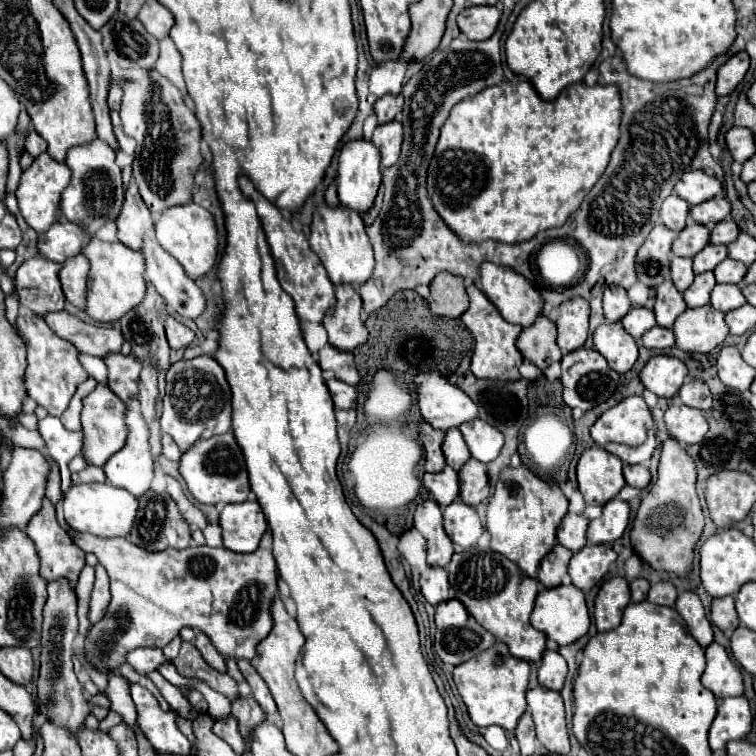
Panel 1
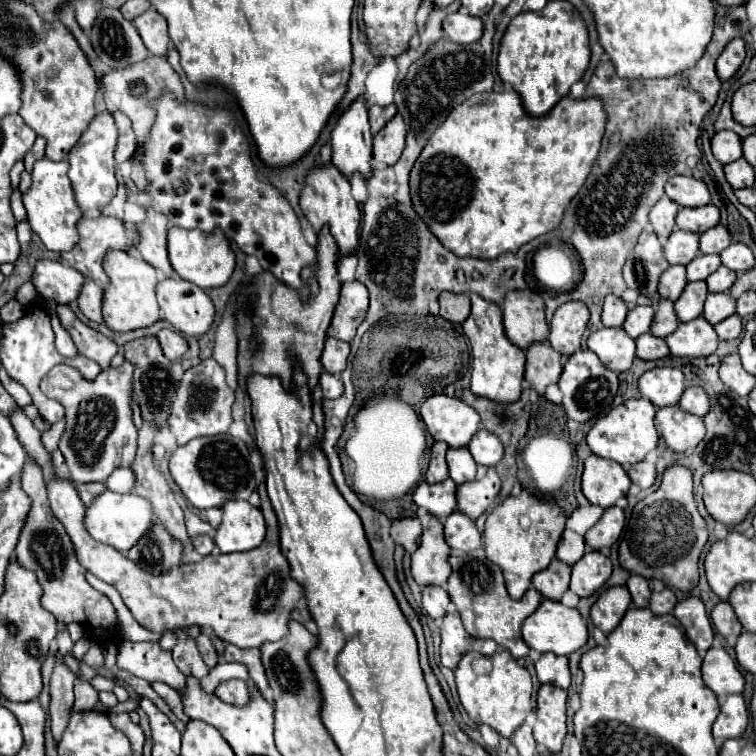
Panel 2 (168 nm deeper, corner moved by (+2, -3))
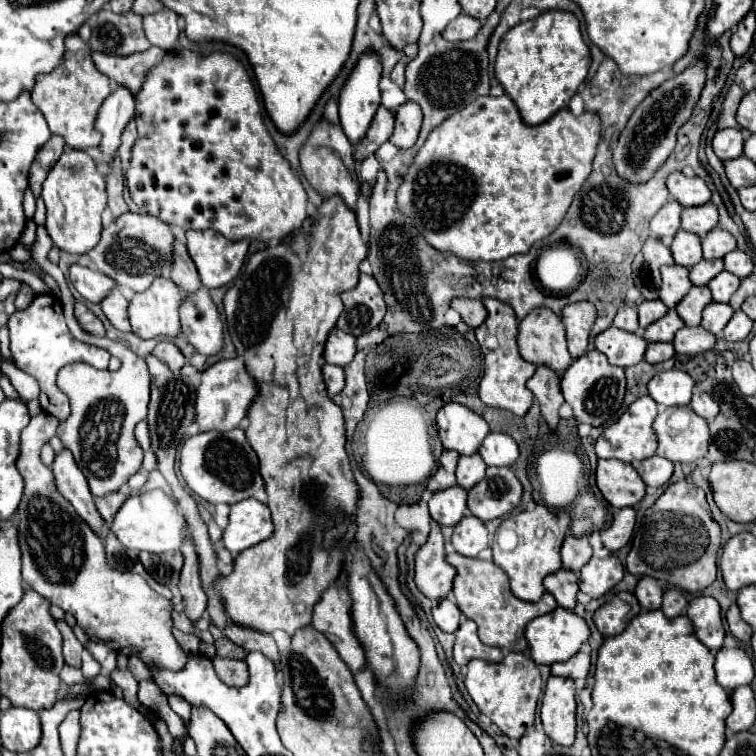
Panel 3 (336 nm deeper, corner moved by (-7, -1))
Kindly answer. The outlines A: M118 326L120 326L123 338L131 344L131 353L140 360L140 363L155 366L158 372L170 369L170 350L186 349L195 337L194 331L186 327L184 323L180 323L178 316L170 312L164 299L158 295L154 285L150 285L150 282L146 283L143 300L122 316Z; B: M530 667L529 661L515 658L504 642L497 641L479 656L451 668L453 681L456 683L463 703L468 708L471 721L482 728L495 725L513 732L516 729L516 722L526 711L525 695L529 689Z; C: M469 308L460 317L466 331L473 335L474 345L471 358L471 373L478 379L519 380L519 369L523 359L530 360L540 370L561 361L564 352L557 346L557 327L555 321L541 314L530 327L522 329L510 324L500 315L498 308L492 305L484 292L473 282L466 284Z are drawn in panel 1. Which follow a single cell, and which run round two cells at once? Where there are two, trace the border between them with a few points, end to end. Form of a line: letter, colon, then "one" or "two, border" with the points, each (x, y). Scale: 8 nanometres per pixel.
A: two, border (171, 313), (164, 320), (164, 333), (171, 349)
B: one
C: two, border (523, 329), (517, 335), (515, 344), (523, 358)

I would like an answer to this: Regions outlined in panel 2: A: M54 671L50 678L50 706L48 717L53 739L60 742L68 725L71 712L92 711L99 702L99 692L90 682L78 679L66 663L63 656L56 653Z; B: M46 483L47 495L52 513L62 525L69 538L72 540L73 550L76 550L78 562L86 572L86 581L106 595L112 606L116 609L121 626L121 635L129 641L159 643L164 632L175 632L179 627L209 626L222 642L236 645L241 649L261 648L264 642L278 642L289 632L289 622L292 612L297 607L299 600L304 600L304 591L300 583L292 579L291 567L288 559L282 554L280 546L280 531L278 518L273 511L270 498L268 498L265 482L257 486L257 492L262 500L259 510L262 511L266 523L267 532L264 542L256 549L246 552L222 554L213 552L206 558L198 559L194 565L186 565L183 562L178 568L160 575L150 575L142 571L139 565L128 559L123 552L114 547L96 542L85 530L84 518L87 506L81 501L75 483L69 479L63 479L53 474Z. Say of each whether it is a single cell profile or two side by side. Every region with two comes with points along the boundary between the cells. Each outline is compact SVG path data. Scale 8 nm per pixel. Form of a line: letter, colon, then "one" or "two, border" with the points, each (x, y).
A: two, border (75, 676), (72, 688), (74, 699), (70, 708), (72, 711)
B: two, border (87, 572), (111, 584), (131, 615), (141, 625), (162, 634)

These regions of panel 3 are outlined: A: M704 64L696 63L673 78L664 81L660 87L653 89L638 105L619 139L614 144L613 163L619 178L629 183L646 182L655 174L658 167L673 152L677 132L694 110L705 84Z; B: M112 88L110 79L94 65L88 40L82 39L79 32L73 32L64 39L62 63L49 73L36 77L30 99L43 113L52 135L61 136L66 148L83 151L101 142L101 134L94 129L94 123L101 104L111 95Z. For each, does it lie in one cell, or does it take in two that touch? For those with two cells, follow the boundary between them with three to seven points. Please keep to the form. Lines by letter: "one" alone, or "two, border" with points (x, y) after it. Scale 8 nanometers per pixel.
A: one
B: one

